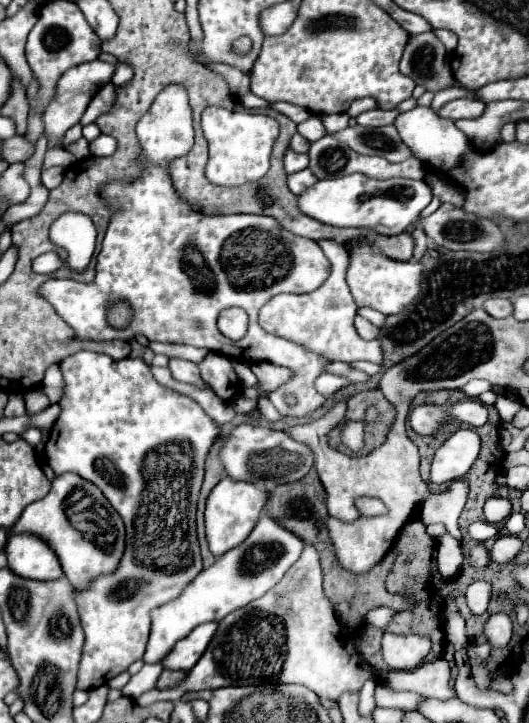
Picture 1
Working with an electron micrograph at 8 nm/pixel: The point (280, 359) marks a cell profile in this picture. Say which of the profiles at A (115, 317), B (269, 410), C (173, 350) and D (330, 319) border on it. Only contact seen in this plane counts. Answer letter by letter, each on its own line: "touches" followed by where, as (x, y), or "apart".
A: touches (112, 306)
B: touches (274, 406)
C: touches (180, 342)
D: touches (297, 294)

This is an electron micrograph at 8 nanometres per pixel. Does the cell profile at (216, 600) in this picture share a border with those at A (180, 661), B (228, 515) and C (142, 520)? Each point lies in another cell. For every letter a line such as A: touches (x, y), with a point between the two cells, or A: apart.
A: touches (186, 636)
B: touches (244, 540)
C: touches (161, 605)

